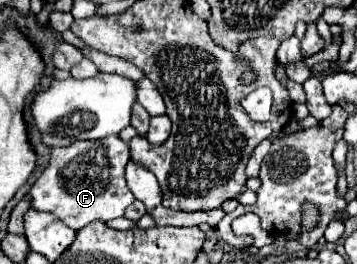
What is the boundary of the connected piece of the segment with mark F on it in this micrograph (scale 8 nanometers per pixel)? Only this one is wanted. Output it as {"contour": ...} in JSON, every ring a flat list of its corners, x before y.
{"contour":[[109,136,93,142,73,142,63,148,53,148,51,162,43,174,35,180,29,190,31,208,37,212,51,212,63,220,75,232,93,220,113,220,125,214,125,208,131,204,131,190,125,184,125,166,129,162,129,144,119,136]]}

